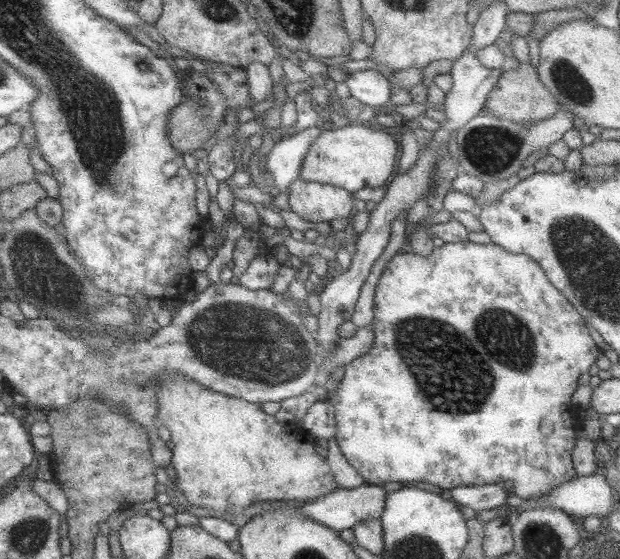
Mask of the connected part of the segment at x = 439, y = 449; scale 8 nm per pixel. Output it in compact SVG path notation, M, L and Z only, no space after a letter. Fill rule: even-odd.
M468 240L443 243L424 257L405 249L394 254L385 265L373 294L373 320L370 322L371 348L344 365L344 374L338 388L327 399L334 408L336 422L334 439L347 463L357 470L366 484L382 486L386 482L423 481L450 490L457 486L501 484L509 480L513 484L515 496L529 500L541 498L543 494L549 494L549 490L577 476L571 462L571 451L577 440L576 430L583 424L580 423L578 415L581 409L571 405L569 400L577 388L579 374L587 372L589 366L595 364L600 349L587 332L584 318L553 288L536 261L526 254L511 254L493 243L478 244ZM453 334L457 334L457 338L461 338L461 342L465 344L453 346ZM427 410L435 412L431 416L447 416L441 420L431 418L431 422L439 422L447 430L423 430Z

